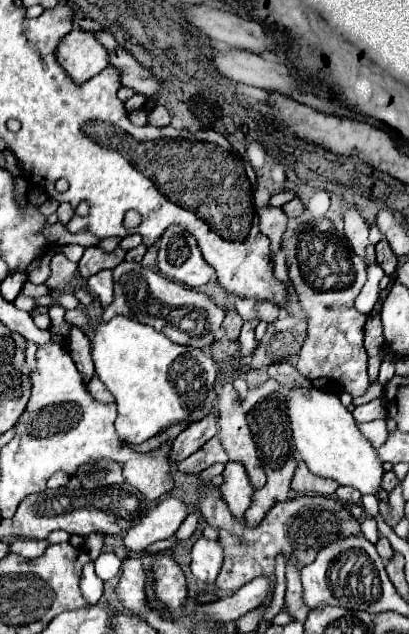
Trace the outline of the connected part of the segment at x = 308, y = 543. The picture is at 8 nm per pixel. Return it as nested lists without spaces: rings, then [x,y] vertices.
[[[207,481],[199,485],[199,509],[209,525],[219,527],[219,543],[223,543],[225,561],[215,583],[223,591],[237,591],[259,575],[269,575],[271,579],[275,579],[273,565],[277,553],[285,553],[285,557],[293,553],[299,561],[299,567],[305,567],[315,559],[319,549],[327,547],[339,537],[359,533],[359,521],[351,519],[345,503],[335,497],[323,495],[301,495],[291,501],[275,503],[275,507],[267,511],[257,527],[249,527],[245,519],[235,519],[235,515],[223,501],[219,487]]]

